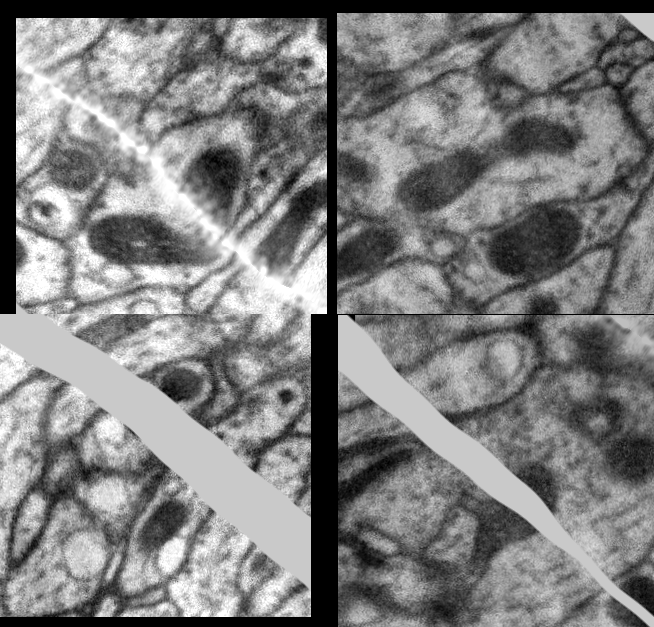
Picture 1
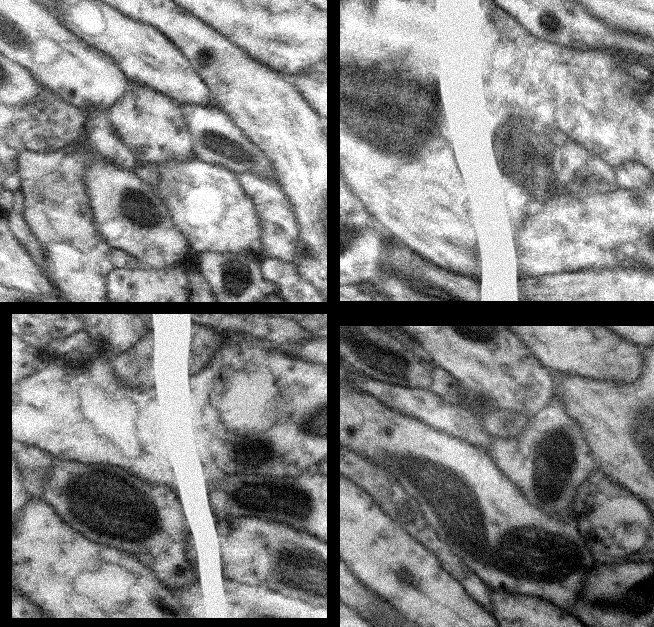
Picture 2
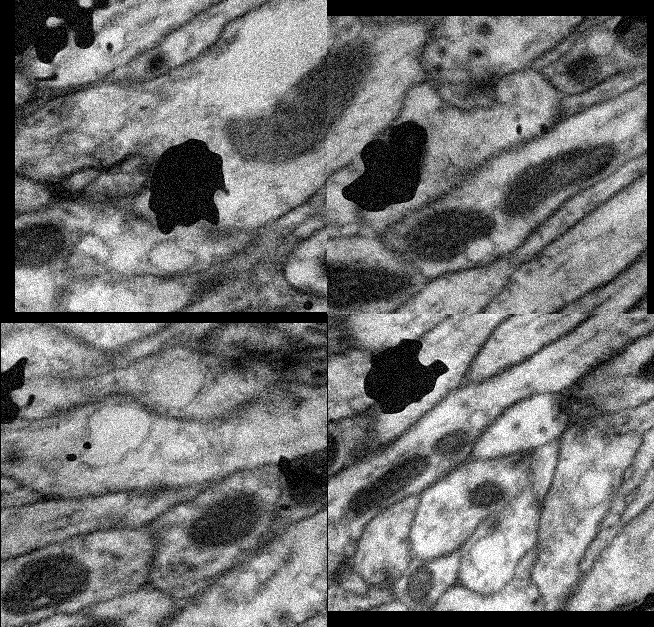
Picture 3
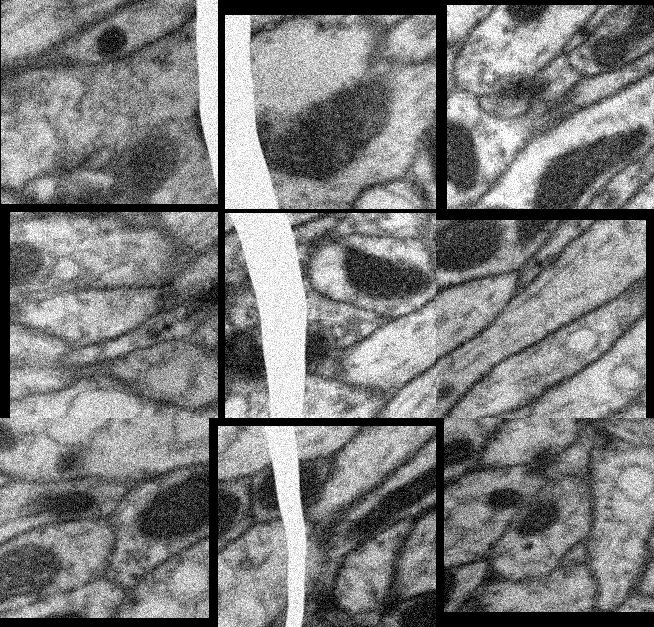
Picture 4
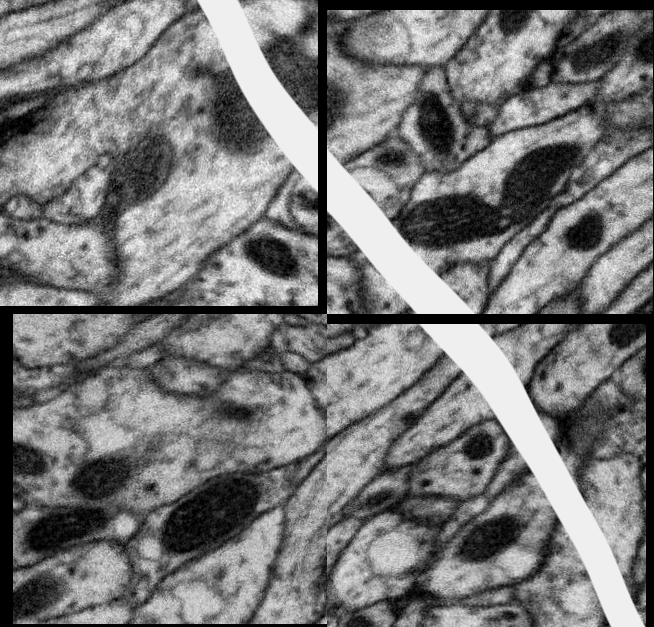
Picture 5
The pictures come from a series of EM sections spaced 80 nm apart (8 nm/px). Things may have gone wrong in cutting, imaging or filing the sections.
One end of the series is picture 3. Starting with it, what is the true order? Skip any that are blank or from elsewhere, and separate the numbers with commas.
3, 4, 2, 5, 1

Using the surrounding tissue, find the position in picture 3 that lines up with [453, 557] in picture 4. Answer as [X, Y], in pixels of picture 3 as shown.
[429, 554]

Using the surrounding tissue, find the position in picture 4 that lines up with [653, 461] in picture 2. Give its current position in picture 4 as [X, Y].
[345, 148]

